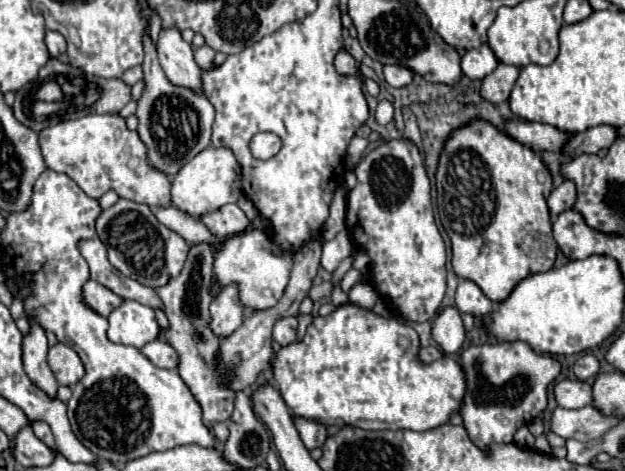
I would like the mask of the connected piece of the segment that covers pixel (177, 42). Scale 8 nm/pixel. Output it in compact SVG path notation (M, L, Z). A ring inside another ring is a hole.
M162 29L158 39L158 59L172 85L186 87L198 95L202 91L202 69L194 61L194 49L176 29Z

